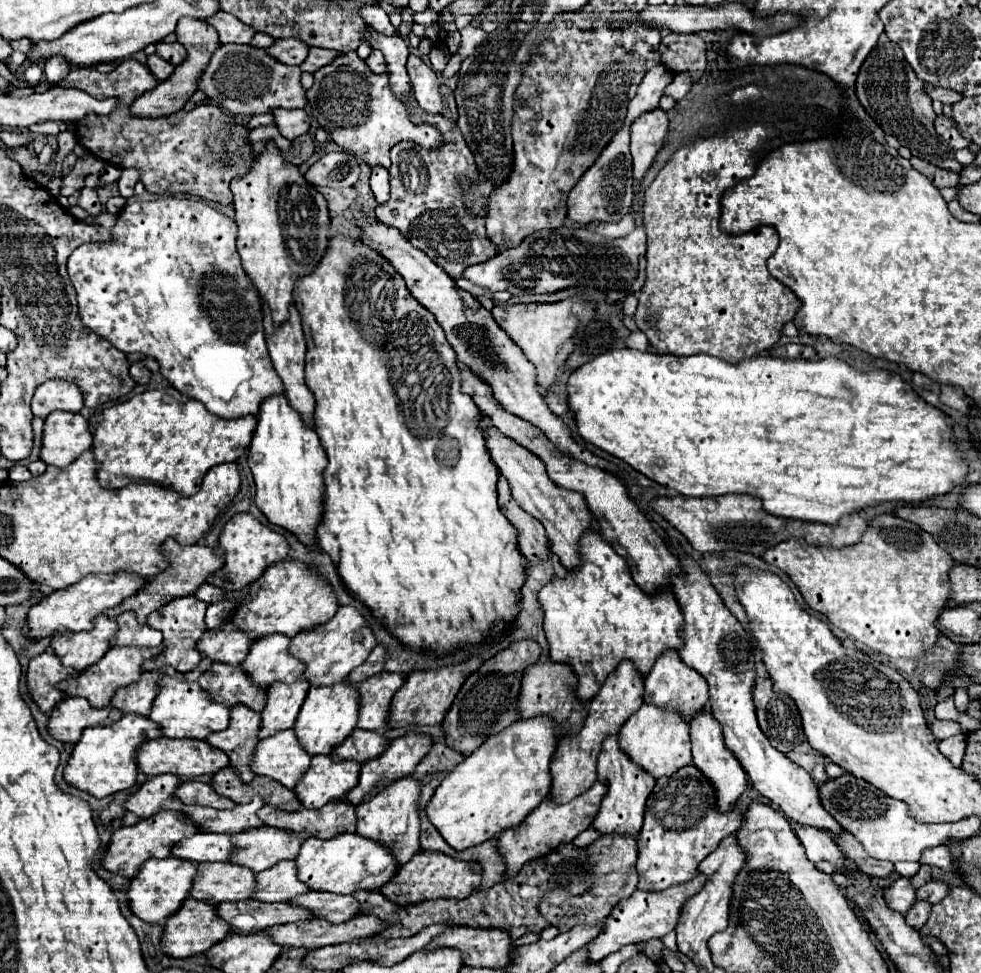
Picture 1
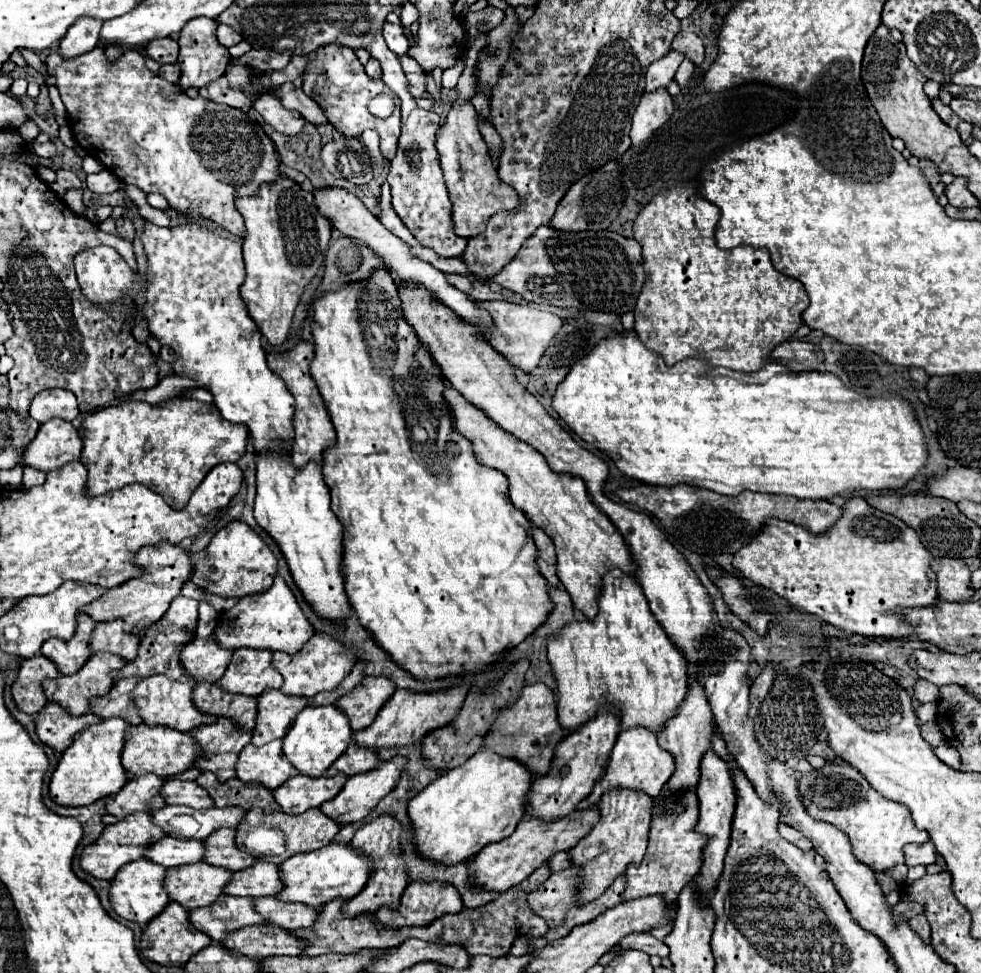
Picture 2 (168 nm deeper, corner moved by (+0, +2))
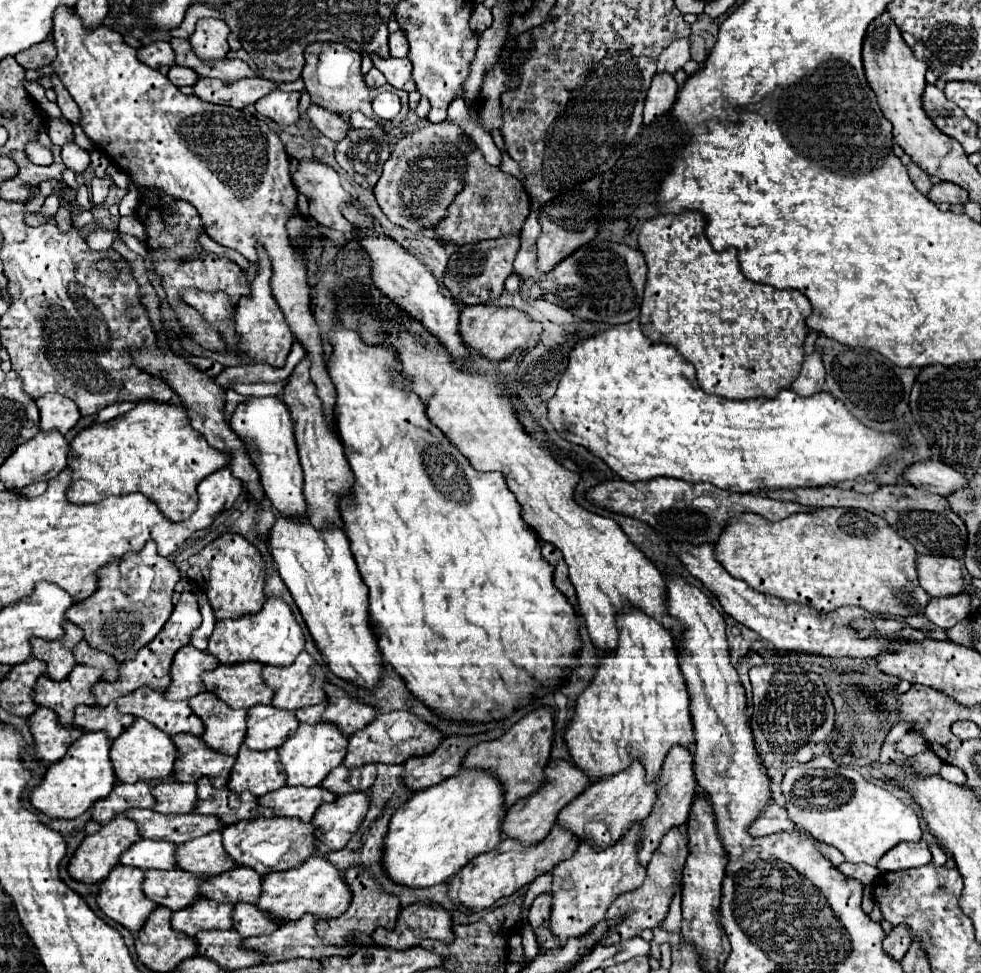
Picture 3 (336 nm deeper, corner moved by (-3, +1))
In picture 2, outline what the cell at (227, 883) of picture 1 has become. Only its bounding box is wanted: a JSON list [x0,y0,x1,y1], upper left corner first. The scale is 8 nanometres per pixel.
[164,863,232,911]

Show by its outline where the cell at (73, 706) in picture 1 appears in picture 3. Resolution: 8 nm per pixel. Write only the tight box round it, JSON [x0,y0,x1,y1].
[29,708,85,764]

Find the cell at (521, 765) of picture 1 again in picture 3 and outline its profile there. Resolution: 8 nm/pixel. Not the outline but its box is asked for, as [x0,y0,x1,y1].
[383,768,505,886]

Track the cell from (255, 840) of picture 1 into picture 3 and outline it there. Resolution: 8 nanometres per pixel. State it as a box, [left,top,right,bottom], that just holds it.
[177,832,235,876]

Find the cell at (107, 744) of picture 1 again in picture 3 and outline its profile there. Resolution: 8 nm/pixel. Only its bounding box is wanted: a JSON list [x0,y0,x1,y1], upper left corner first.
[29,732,117,818]

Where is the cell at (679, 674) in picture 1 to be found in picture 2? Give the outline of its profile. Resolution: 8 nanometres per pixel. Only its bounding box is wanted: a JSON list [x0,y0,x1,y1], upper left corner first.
[658,681,712,791]

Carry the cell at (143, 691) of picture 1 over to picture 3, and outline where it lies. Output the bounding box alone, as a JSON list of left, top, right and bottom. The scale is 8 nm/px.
[75,704,135,738]

